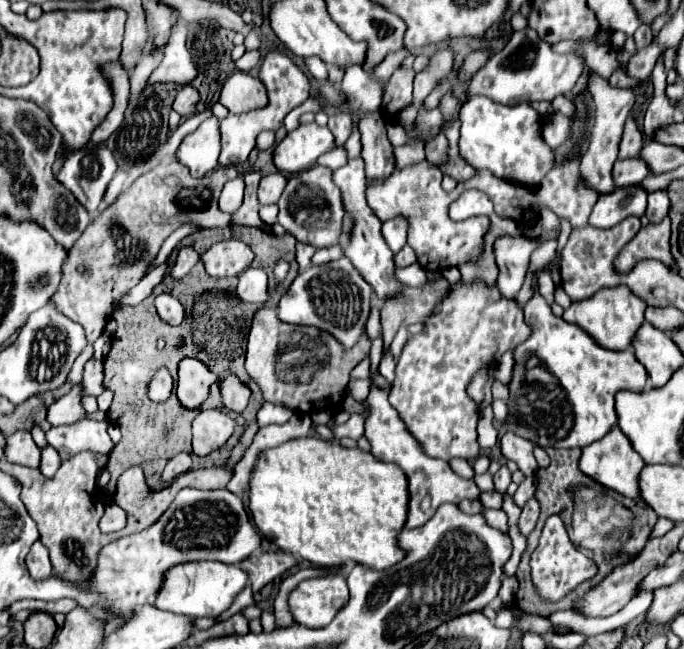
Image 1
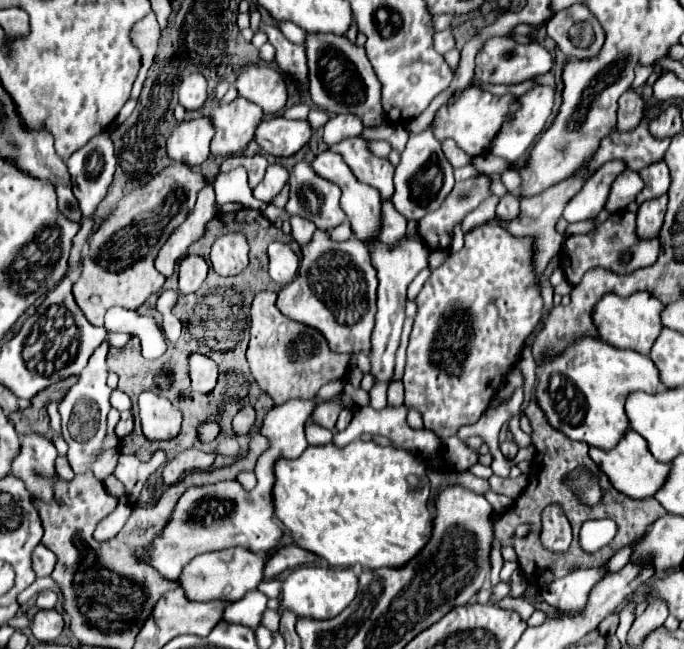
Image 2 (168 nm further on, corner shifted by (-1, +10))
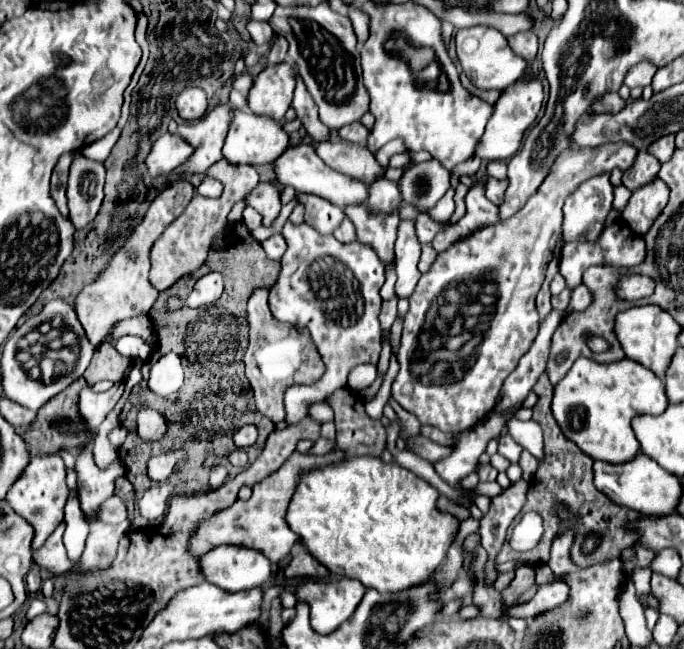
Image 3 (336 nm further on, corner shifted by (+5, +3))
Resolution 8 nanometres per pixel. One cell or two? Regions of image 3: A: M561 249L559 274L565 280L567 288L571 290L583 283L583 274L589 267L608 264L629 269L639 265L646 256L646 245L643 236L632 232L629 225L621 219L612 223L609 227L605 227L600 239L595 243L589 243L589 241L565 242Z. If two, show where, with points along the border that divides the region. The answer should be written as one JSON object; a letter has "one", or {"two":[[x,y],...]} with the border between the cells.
{"A":"one"}

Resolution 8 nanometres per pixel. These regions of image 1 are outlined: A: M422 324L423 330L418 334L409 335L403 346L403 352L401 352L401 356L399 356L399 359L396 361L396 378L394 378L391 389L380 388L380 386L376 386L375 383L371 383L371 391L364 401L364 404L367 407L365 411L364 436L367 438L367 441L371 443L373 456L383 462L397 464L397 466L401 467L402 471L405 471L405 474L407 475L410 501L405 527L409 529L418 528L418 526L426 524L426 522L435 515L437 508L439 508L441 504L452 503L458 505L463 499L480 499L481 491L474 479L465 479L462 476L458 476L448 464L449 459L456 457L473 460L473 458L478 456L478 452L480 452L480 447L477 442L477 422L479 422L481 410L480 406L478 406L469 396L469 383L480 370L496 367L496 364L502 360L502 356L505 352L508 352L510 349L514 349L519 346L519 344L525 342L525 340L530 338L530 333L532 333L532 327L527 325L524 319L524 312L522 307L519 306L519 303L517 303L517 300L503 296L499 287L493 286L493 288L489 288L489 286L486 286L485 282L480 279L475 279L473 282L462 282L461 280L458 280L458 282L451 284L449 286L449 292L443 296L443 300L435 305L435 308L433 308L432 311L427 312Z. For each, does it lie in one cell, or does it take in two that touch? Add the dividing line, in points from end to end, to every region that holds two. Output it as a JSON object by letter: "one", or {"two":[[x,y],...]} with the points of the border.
{"A":{"two":[[390,389],[387,397],[390,405],[424,452],[447,461]]}}

